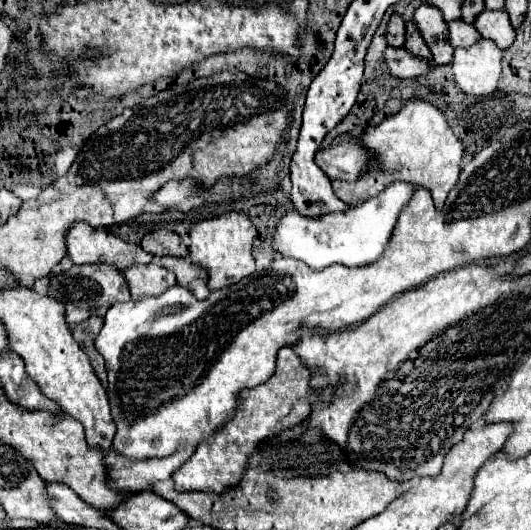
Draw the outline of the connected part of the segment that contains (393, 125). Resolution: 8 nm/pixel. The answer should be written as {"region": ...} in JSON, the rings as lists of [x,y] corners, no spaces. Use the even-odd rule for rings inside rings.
{"region":[[[408,100],[398,114],[382,120],[378,126],[368,128],[360,138],[360,144],[366,150],[370,150],[374,158],[374,162],[366,166],[366,174],[362,174],[362,178],[350,184],[336,182],[336,180],[332,182],[334,194],[342,202],[350,202],[350,208],[366,202],[366,198],[374,198],[374,194],[380,194],[392,182],[402,180],[418,188],[422,186],[428,188],[436,210],[440,210],[446,202],[448,192],[458,182],[464,146],[450,130],[444,114],[436,106],[424,100]],[[376,156],[378,156],[378,162],[376,162]]]}

